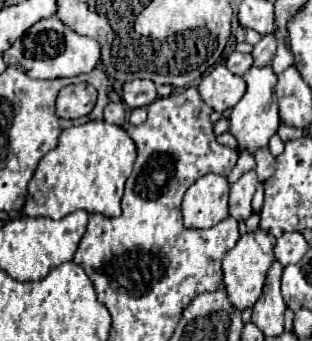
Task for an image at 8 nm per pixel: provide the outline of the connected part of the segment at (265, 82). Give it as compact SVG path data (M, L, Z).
M266 64L262 68L252 66L244 74L244 80L248 84L248 90L242 96L242 100L232 108L232 114L230 114L230 132L236 136L240 150L248 150L248 152L254 154L258 148L262 148L262 146L268 144L270 136L276 134L276 130L280 126L278 104L274 100L274 86L276 86L278 78L276 78L272 66Z

